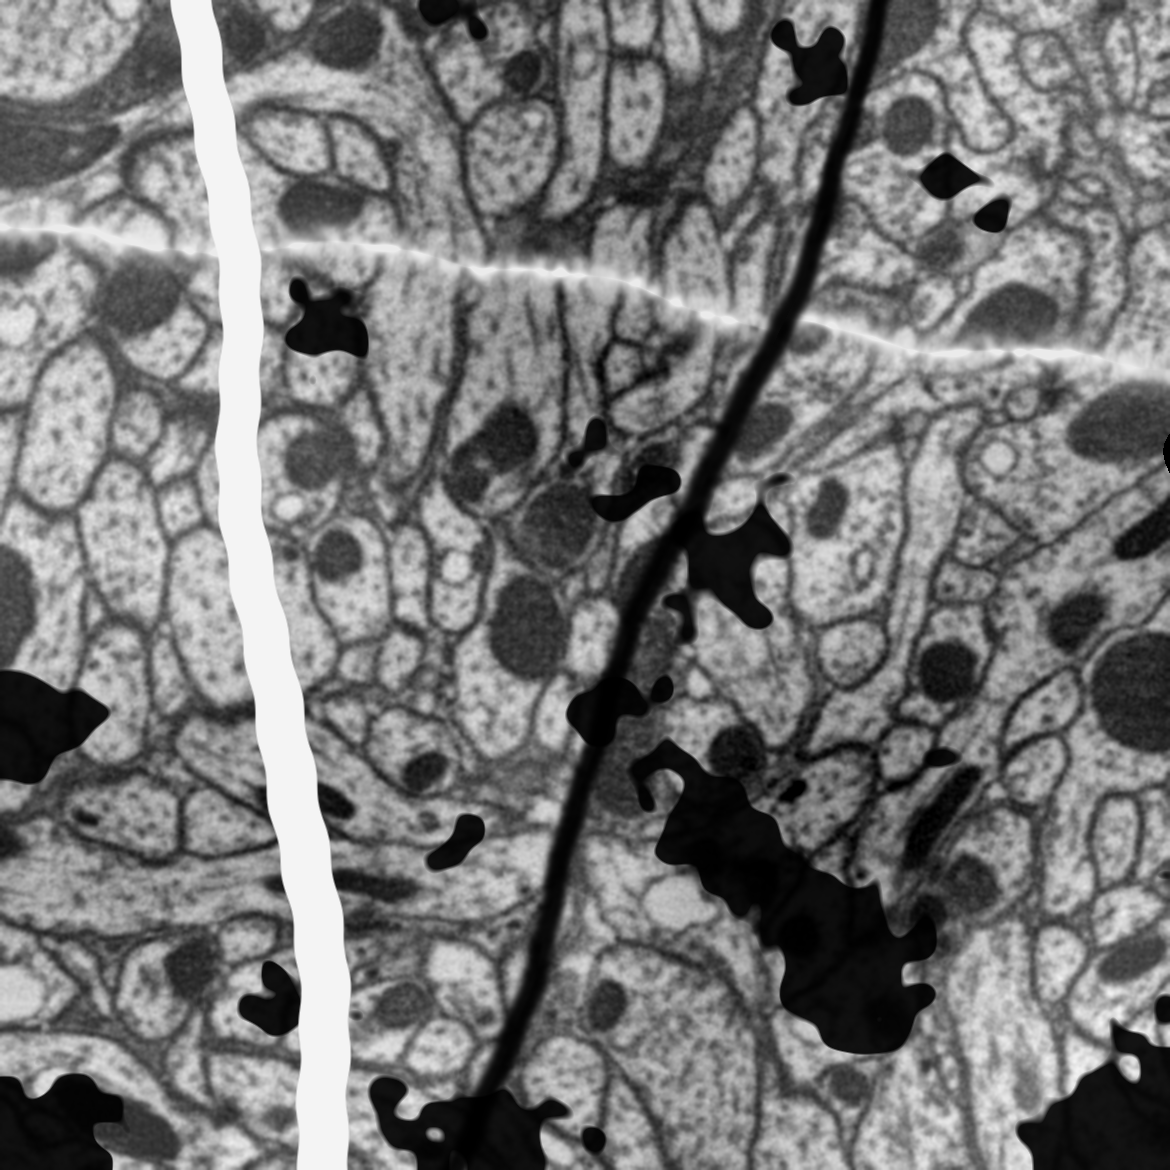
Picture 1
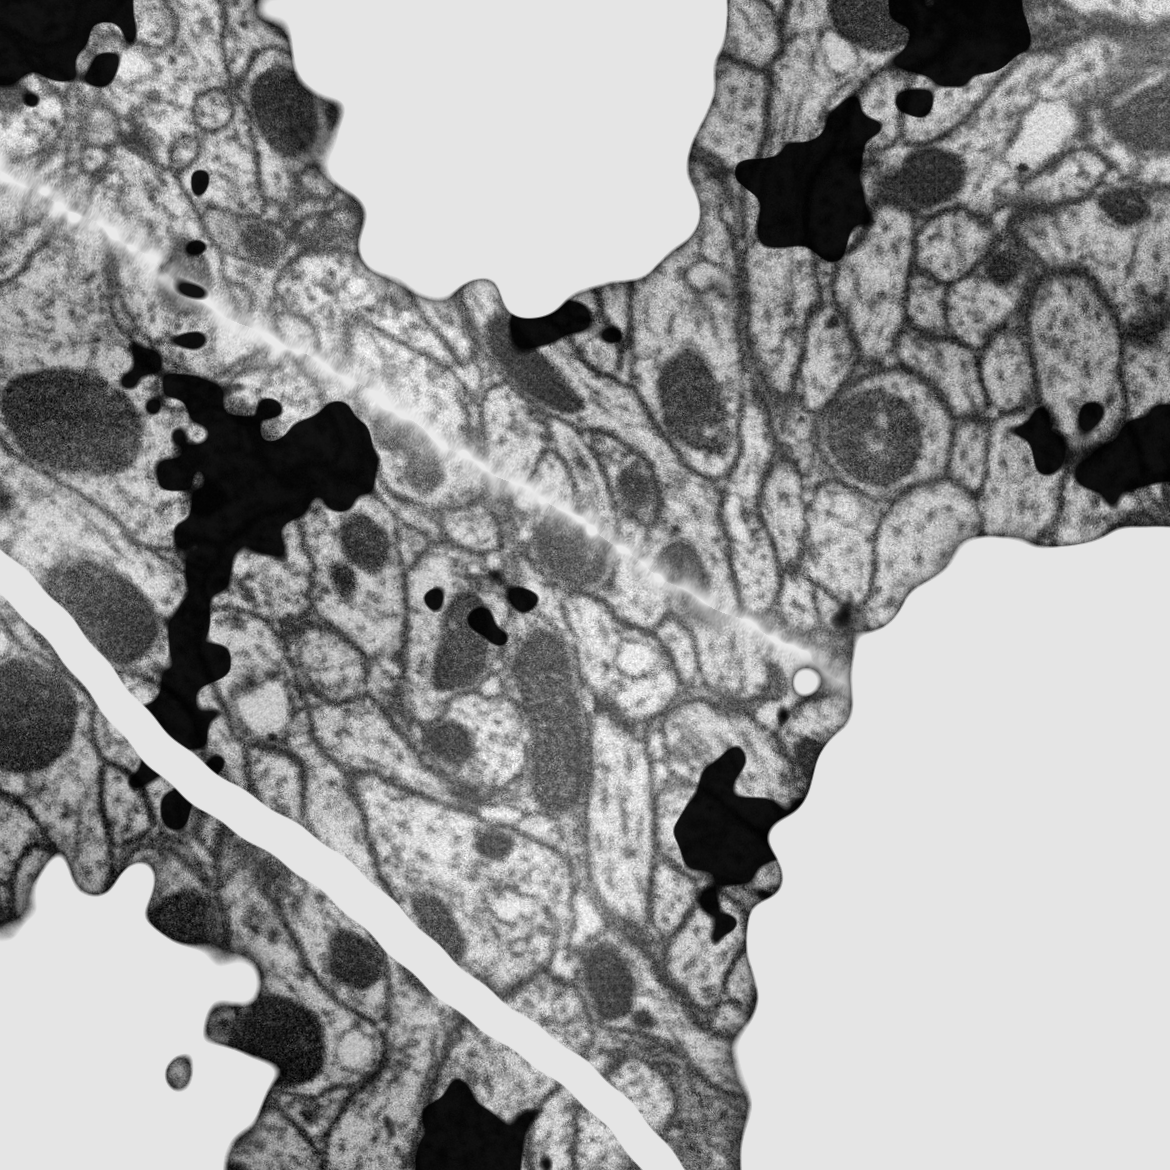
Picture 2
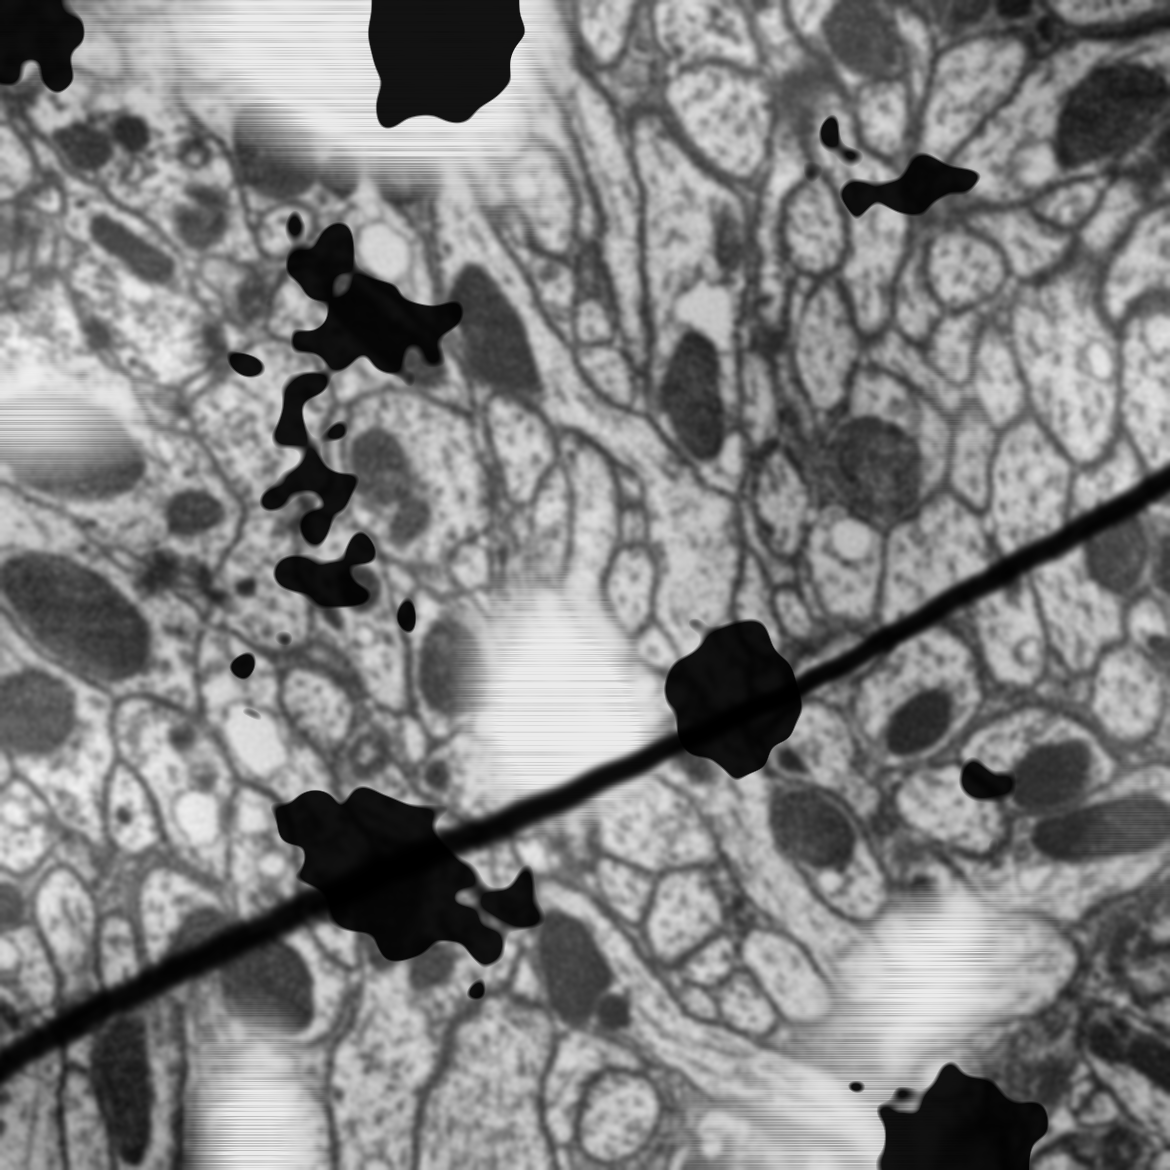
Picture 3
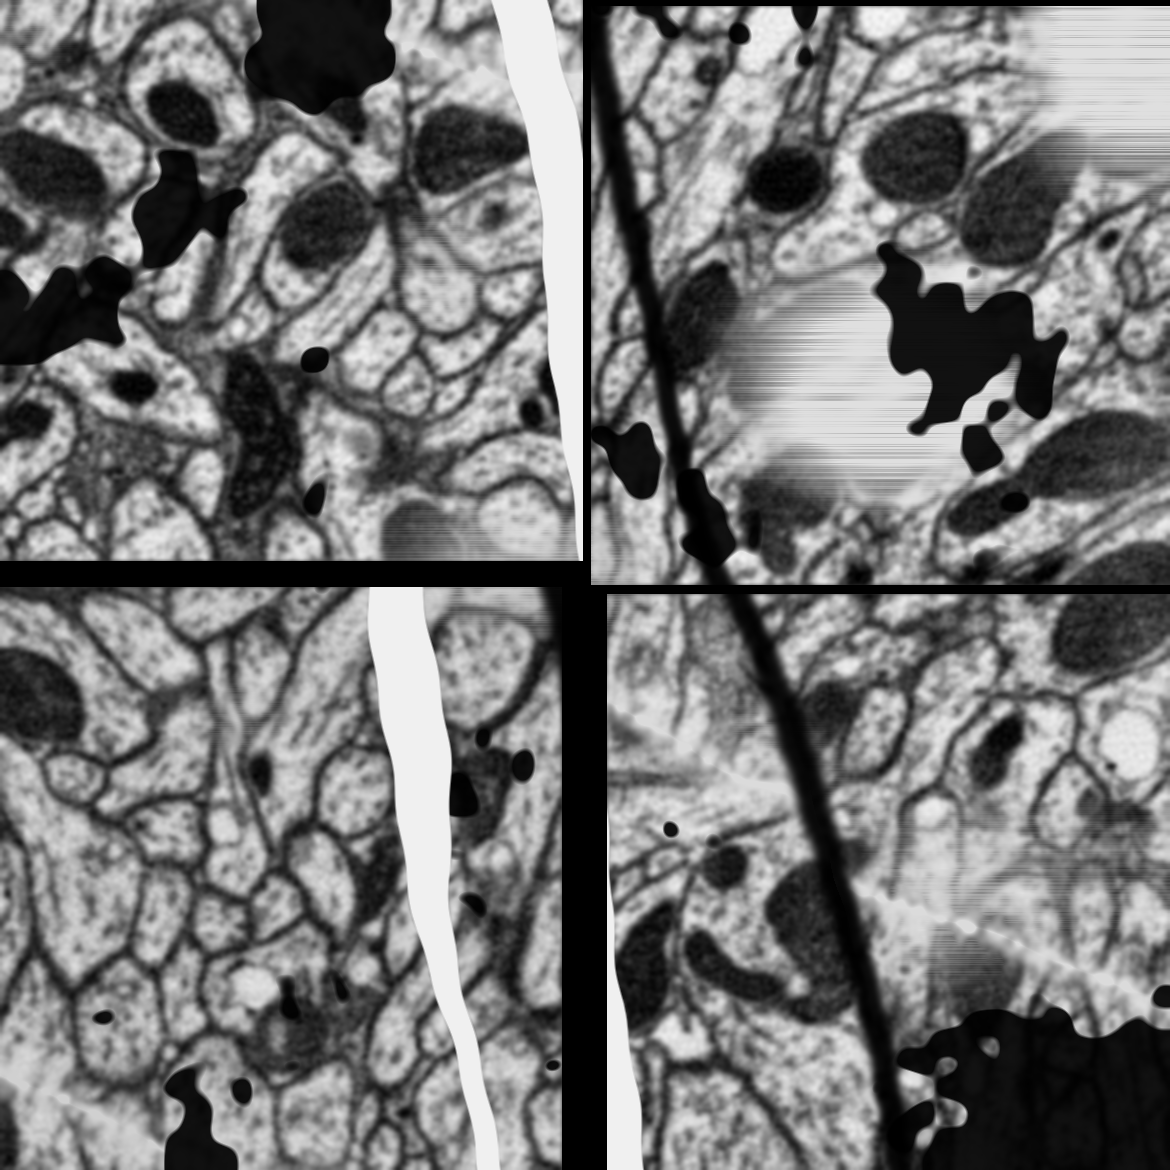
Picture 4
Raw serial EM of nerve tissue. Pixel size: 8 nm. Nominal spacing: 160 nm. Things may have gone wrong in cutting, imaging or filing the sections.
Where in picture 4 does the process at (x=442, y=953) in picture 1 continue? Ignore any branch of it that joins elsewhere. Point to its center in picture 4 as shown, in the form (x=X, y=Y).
(x=446, y=356)

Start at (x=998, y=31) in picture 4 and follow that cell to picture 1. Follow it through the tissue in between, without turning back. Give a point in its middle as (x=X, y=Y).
(x=913, y=24)

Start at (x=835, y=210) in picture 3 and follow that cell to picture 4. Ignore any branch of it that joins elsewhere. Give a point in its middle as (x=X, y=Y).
(x=356, y=785)

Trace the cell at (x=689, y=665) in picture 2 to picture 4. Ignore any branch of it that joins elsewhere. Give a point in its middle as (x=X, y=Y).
(x=572, y=1)

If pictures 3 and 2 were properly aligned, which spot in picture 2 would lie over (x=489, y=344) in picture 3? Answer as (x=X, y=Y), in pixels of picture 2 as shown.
(x=491, y=320)

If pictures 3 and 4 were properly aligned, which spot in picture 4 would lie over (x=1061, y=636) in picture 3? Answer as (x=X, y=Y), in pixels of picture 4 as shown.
(x=58, y=50)

